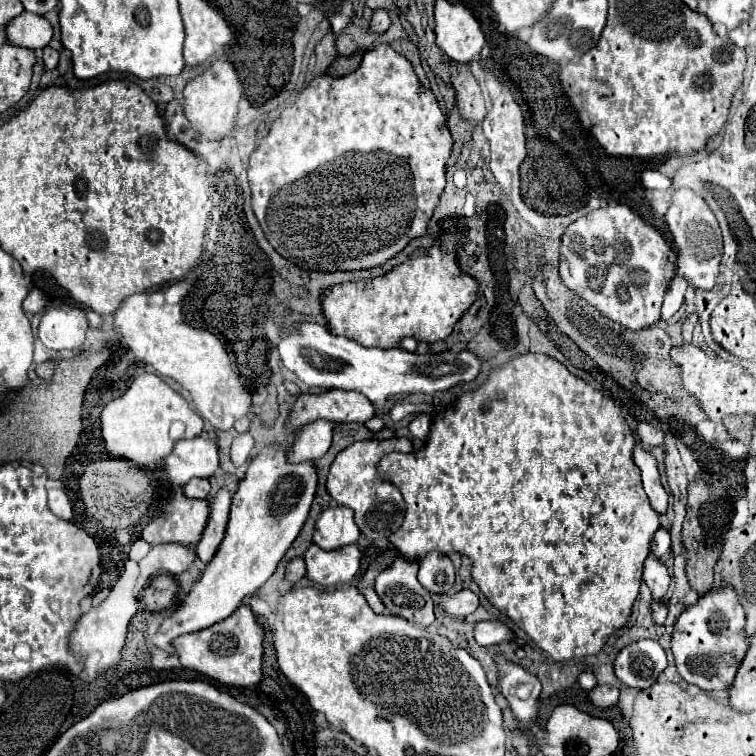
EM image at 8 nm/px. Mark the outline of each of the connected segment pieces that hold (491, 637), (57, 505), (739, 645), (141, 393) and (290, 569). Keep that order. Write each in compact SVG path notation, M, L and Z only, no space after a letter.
M477 622L473 628L473 636L477 644L491 646L503 640L511 640L513 632L505 624L499 624L499 622Z
M57 488L47 490L47 494L49 494L49 508L51 508L51 512L55 516L59 516L59 518L71 520L73 510L71 510L71 502L69 502L67 494L63 490L57 490Z
M729 588L711 590L707 596L699 598L695 606L687 606L677 618L671 638L671 650L677 662L677 672L689 684L703 690L725 690L731 686L737 666L747 652L745 636L745 612Z
M145 372L133 380L123 396L111 400L103 408L101 430L109 456L127 458L137 466L149 468L157 460L167 458L179 440L197 438L203 430L203 420L189 408L179 392L167 386L159 376Z
M293 558L293 560L289 560L285 578L287 578L291 584L295 584L295 582L299 582L303 576L305 576L305 562L303 562L303 558Z

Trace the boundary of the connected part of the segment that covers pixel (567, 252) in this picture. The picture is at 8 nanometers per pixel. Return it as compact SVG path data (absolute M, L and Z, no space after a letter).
M615 202L607 208L593 210L567 226L561 238L559 276L571 292L587 300L587 304L597 308L601 314L613 314L607 316L609 320L615 320L623 328L641 330L653 326L661 318L661 302L671 278L675 276L675 252L653 226L645 224L628 205Z

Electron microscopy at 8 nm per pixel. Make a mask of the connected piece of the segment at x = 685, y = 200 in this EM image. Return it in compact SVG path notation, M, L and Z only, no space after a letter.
M689 188L677 190L665 214L665 222L673 236L673 246L677 252L677 276L683 276L693 288L711 290L719 278L723 242L719 224L709 206L705 204L705 200Z

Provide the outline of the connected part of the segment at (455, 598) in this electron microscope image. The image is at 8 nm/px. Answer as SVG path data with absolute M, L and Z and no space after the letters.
M463 588L459 592L453 592L453 594L431 594L435 606L439 606L445 614L453 616L453 618L465 618L467 614L475 612L479 600L477 596L469 590L469 588Z

